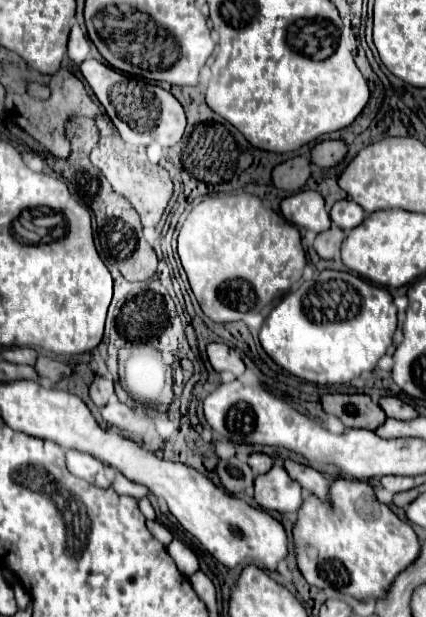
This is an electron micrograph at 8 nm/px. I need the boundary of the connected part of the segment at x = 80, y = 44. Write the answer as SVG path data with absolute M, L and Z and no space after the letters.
M74 24L74 26L72 26L72 32L70 32L70 38L68 38L68 56L70 56L76 64L80 64L80 62L86 60L88 52L90 52L90 44L88 44L86 34L80 30L78 24Z

